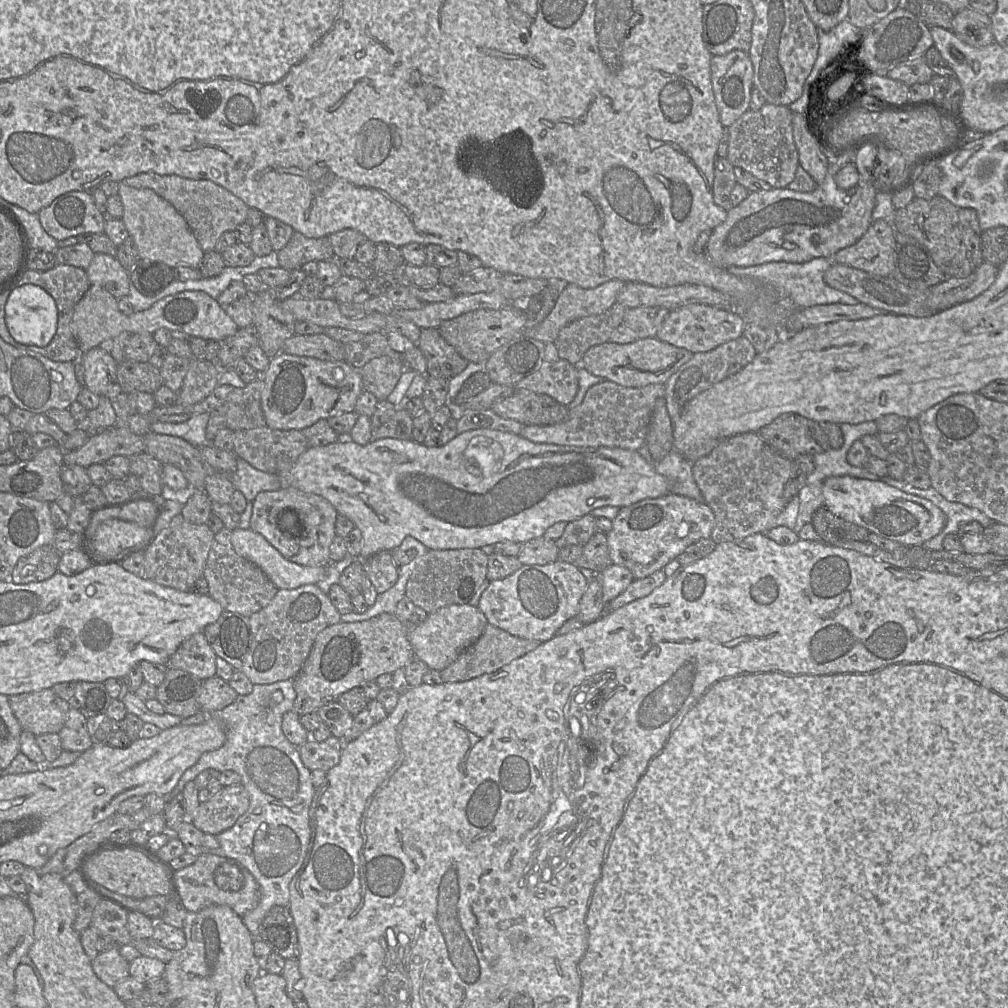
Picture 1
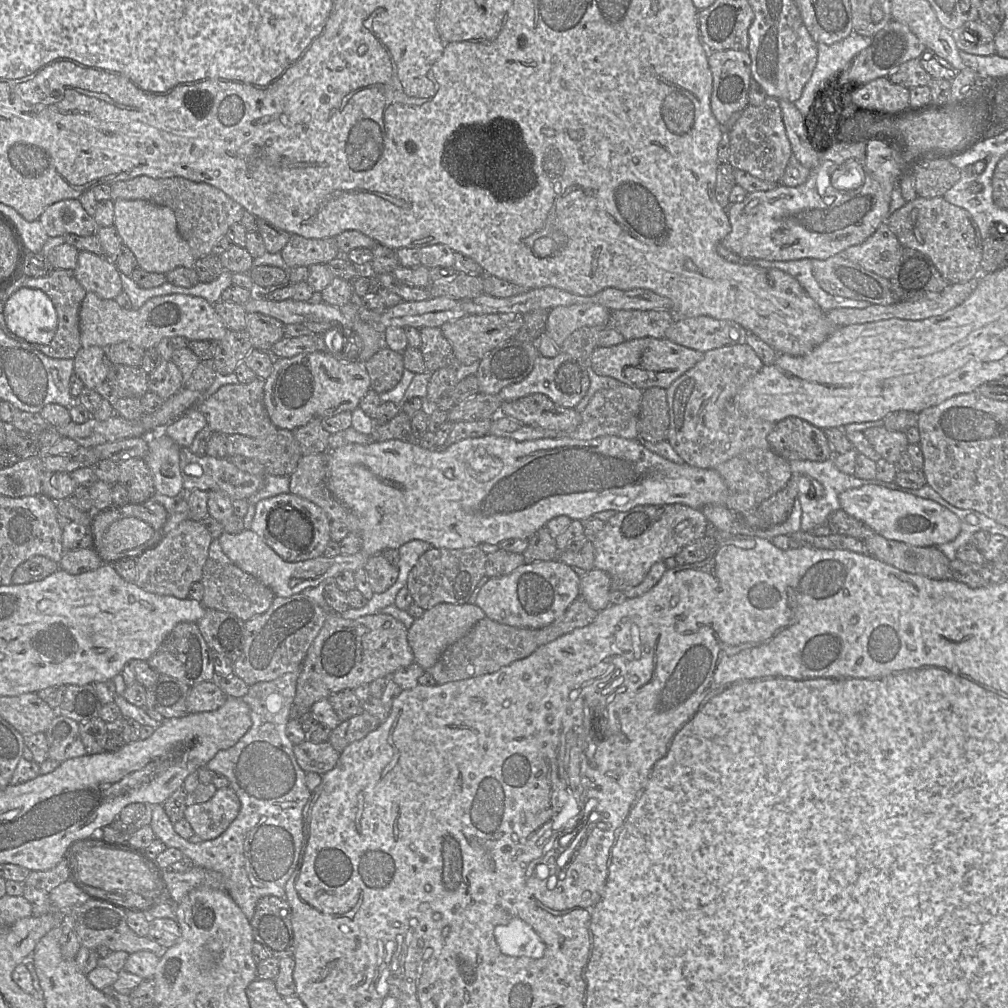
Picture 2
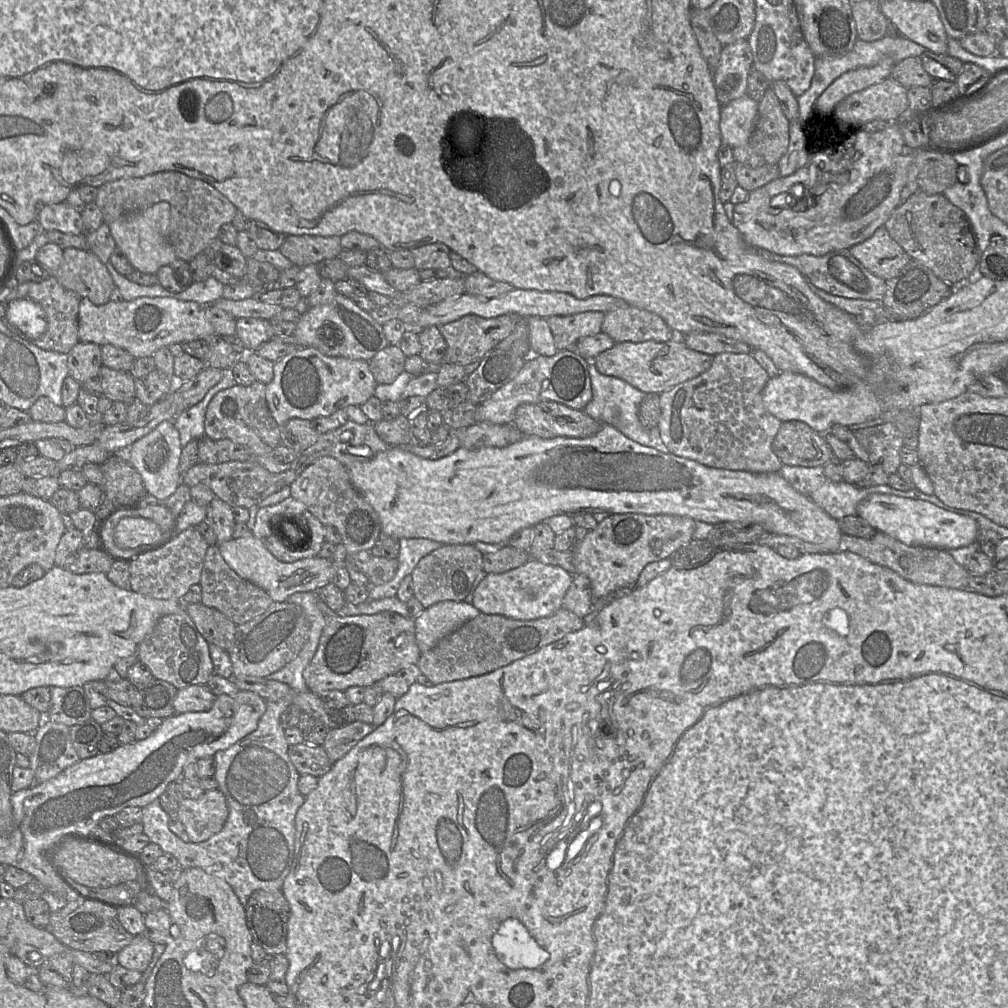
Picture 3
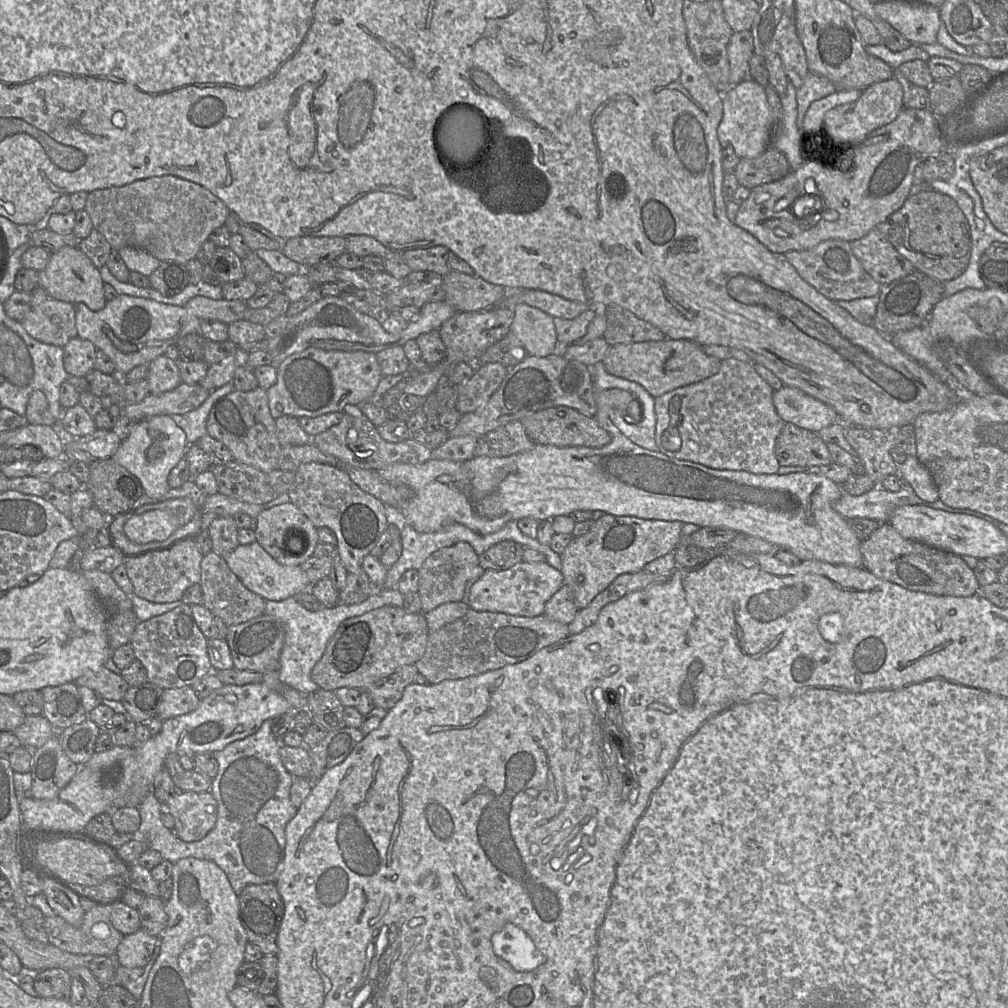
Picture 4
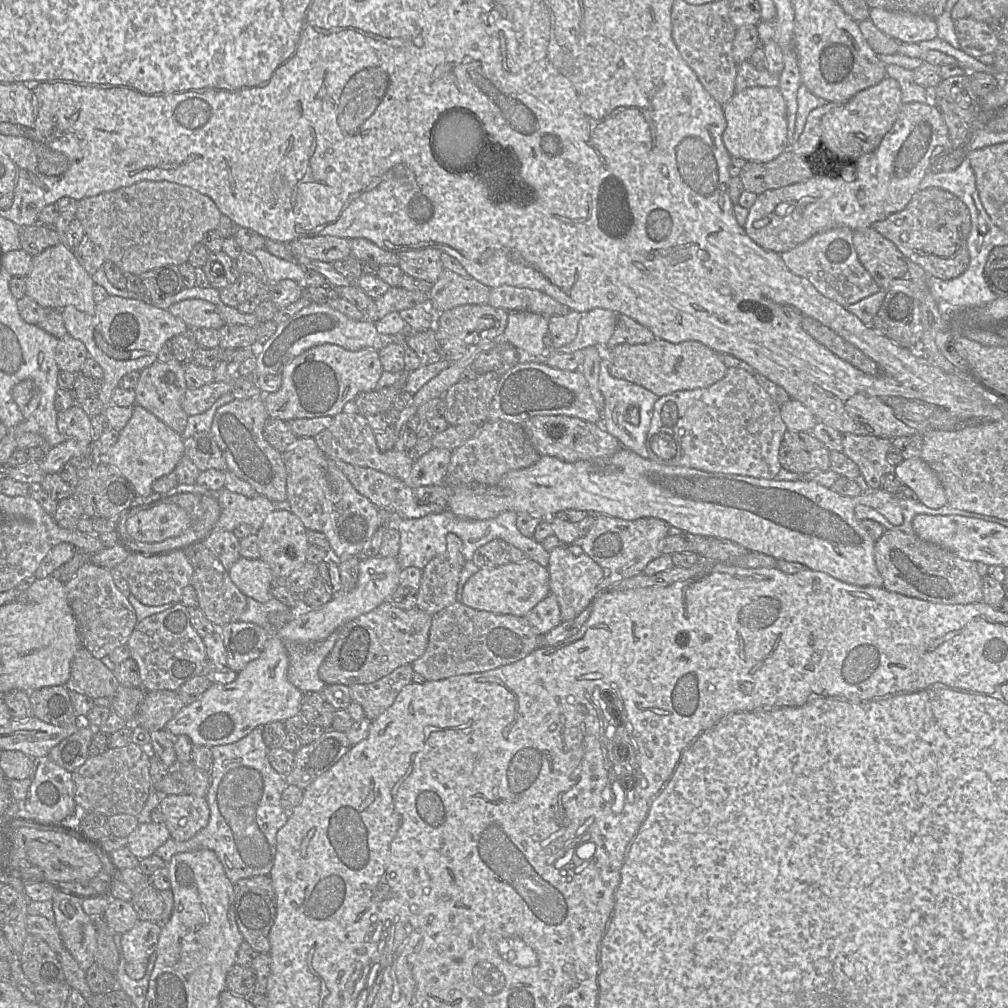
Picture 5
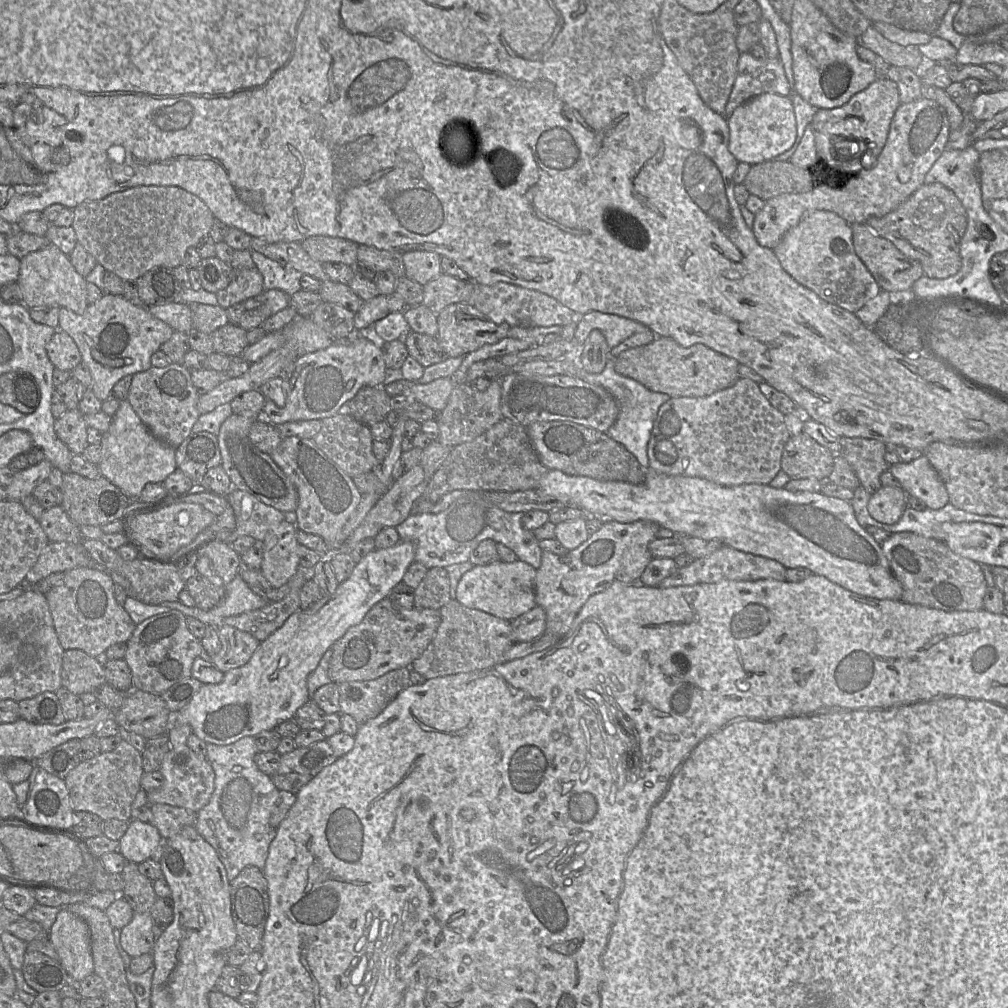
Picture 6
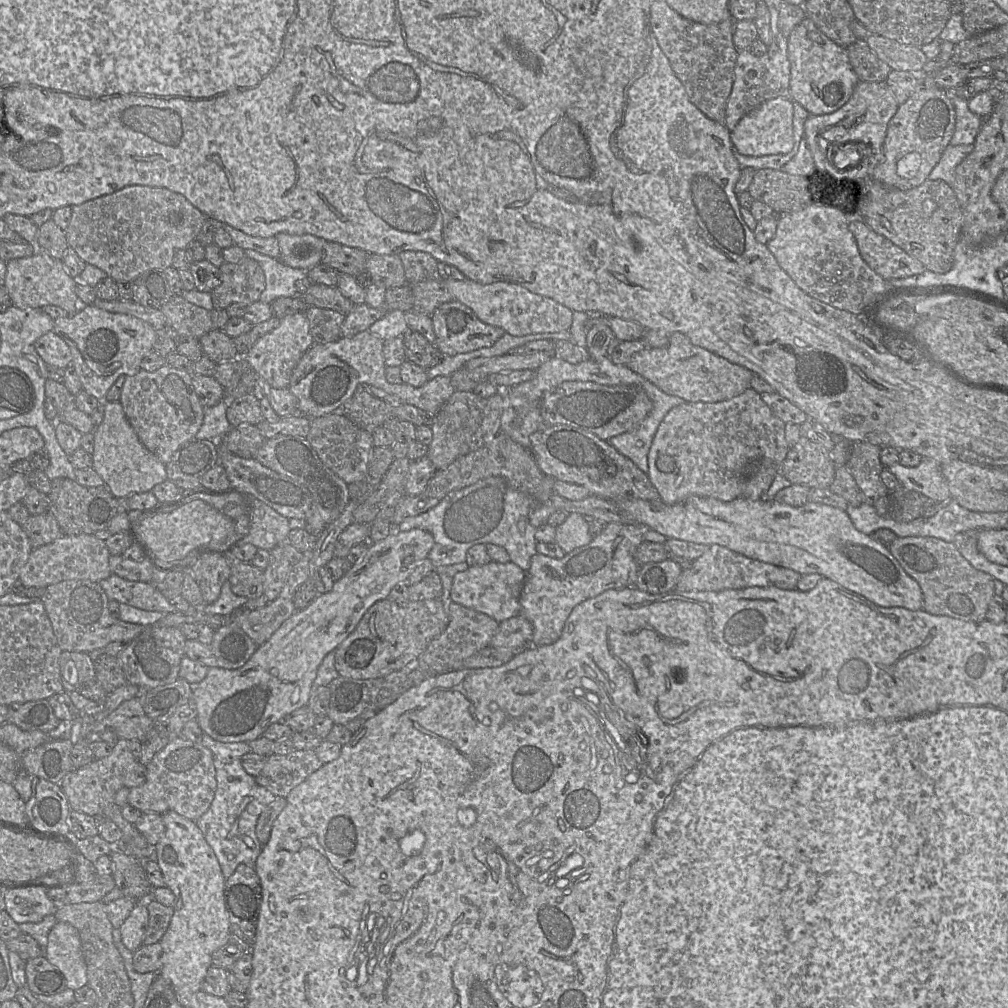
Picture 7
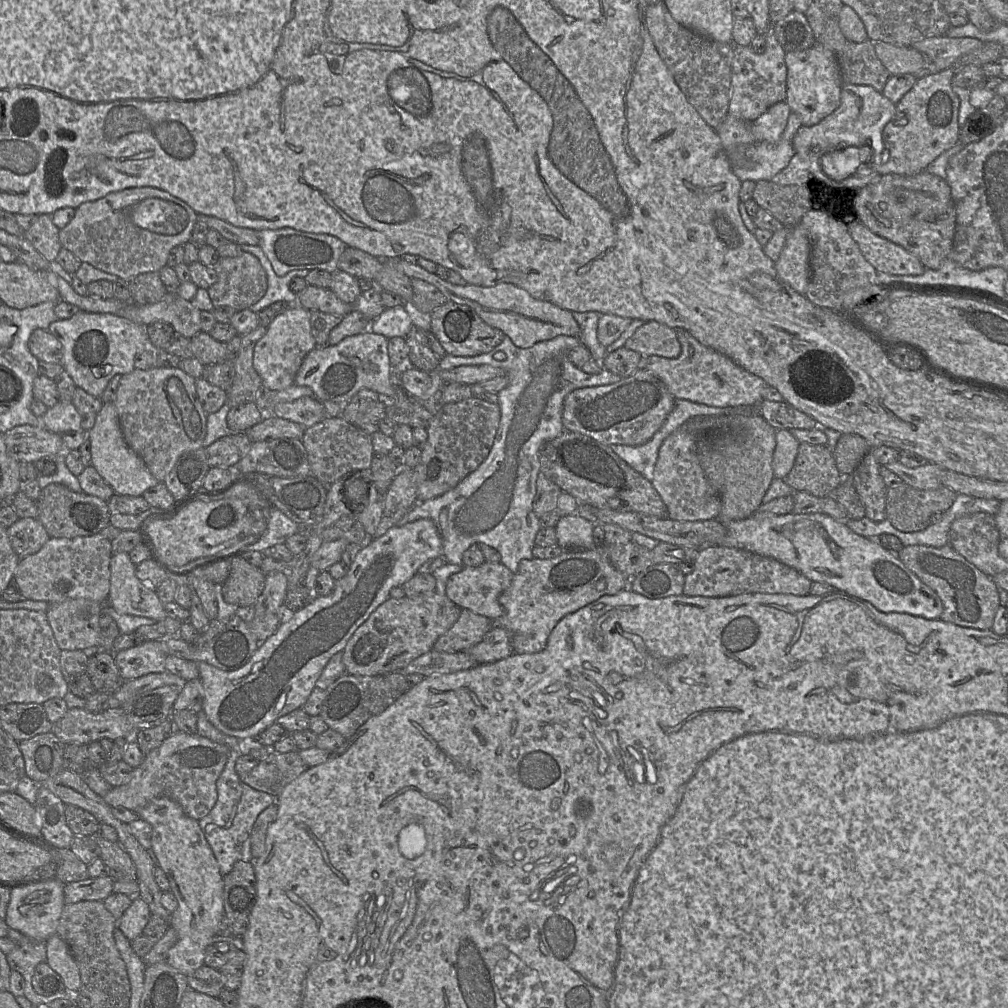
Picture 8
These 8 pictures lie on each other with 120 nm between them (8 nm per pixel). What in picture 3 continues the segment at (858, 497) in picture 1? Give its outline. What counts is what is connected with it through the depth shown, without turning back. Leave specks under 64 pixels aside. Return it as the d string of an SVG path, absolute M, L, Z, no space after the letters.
M874 493L858 504L857 515L876 531L883 532L908 546L956 549L968 546L978 538L978 524L974 519L947 511L921 499Z

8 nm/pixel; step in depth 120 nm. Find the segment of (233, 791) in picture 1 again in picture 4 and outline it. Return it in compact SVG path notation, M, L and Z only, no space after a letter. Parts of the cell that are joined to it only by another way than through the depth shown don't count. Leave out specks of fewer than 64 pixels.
M177 791L164 805L175 820L172 830L185 842L203 839L215 826L218 805L211 791Z

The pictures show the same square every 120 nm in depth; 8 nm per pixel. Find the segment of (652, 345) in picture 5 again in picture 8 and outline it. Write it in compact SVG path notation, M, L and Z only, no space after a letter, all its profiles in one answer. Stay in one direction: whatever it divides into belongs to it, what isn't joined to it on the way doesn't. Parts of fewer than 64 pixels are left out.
M677 328L681 352L677 358L662 356L642 357L641 368L659 378L675 399L686 399L715 407L757 407L763 400L765 381L739 365L729 357L702 345L689 332Z

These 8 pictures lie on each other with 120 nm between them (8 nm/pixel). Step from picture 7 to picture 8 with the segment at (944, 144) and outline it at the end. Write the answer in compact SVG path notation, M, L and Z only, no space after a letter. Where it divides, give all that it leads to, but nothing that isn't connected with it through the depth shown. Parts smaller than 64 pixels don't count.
M947 69L917 80L914 87L896 104L896 113L882 132L884 147L889 151L889 160L875 165L875 172L880 175L902 176L919 174L959 142L960 100L953 92L953 75L954 71Z

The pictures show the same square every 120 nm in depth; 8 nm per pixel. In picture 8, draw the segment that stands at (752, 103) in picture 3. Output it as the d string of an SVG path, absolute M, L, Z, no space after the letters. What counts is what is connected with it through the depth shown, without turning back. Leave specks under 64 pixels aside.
M782 101L751 122L751 133L755 142L777 143L782 137L791 112L786 101Z

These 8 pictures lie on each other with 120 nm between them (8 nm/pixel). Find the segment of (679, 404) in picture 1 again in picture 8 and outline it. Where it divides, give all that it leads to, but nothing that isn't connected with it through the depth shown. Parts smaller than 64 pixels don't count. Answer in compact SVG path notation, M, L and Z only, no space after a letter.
M678 428L663 441L651 482L665 503L669 518L680 521L717 519L721 509L720 497L702 469L696 438L685 429Z

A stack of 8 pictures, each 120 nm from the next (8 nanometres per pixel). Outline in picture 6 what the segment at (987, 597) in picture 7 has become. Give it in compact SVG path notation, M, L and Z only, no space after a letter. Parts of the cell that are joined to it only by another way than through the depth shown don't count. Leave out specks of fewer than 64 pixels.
M913 532L891 534L882 544L891 571L902 586L903 602L945 612L984 609L988 588L983 567L953 552L945 542Z

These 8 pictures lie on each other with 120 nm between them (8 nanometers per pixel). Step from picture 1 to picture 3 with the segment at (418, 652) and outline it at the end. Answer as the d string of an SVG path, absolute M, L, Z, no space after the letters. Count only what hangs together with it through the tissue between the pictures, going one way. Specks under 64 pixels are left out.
M444 600L424 608L414 619L415 639L420 652L429 651L441 638L479 614L472 603L464 600Z

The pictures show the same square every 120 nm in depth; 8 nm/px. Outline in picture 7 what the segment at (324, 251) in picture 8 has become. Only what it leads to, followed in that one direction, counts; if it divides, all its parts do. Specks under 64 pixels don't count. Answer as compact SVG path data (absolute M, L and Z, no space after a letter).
M312 234L275 235L280 247L279 260L287 266L309 270L321 263L327 241Z

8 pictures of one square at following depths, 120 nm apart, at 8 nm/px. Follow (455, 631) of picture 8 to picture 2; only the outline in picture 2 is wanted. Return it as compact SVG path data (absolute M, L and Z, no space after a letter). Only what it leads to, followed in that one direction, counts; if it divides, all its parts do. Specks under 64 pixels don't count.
M578 596L560 618L542 628L509 626L485 616L468 633L448 646L436 663L425 671L432 675L437 684L445 684L496 672L516 660L529 656L538 647L576 628L590 624L597 617L598 613L582 597Z

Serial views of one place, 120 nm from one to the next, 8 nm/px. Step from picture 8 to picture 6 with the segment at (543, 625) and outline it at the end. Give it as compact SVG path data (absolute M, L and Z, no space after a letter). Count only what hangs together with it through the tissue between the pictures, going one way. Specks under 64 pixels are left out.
M603 520L601 528L585 542L564 556L550 551L542 551L541 565L536 570L535 600L546 613L546 630L544 633L563 637L571 628L575 617L590 596L602 592L614 582L638 583L639 578L649 562L654 558L649 551L649 544L656 538L660 526L654 522L639 520L620 523Z

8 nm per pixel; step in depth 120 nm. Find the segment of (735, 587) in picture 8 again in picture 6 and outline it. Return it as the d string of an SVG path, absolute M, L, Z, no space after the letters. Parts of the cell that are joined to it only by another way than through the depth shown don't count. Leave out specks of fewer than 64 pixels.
M722 545L709 556L694 559L690 565L676 569L659 584L659 587L673 588L699 584L713 584L721 581L757 580L786 581L786 568L774 559L744 552L728 545Z

